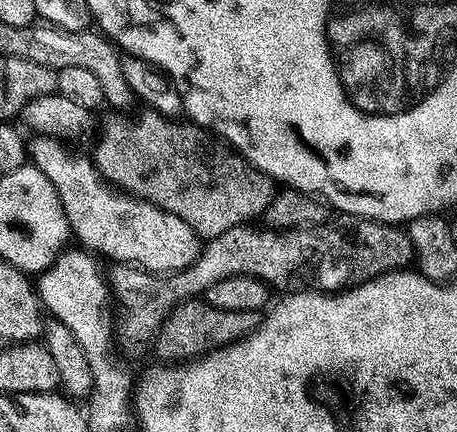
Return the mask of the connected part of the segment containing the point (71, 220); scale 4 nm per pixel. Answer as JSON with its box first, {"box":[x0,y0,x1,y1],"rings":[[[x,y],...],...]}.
{"box":[27,134,202,274],"rings":[[[33,134],[28,137],[27,147],[28,163],[47,174],[51,186],[55,186],[55,194],[59,194],[59,202],[63,202],[70,233],[76,239],[78,236],[88,251],[102,257],[110,256],[117,264],[144,268],[154,274],[183,270],[191,266],[201,251],[202,241],[183,218],[110,184],[90,157],[88,160],[72,152],[66,141]]]}

